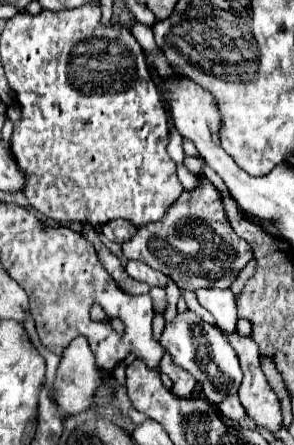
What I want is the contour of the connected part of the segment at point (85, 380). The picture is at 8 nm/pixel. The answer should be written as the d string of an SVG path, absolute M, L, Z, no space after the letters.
M78 337L62 351L54 379L54 399L64 413L76 415L92 405L94 389L102 385L86 339Z

